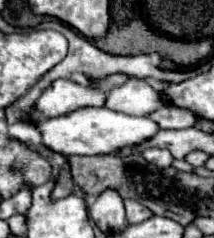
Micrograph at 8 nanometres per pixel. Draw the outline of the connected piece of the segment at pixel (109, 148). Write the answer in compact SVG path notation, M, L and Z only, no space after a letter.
M78 109L70 115L64 117L52 117L52 119L42 119L34 123L34 127L42 133L42 141L48 149L54 153L60 153L64 157L70 155L102 155L102 153L116 153L124 147L132 145L142 145L144 141L152 139L160 127L154 123L150 117L136 117L136 115L126 115L118 113L112 109Z

